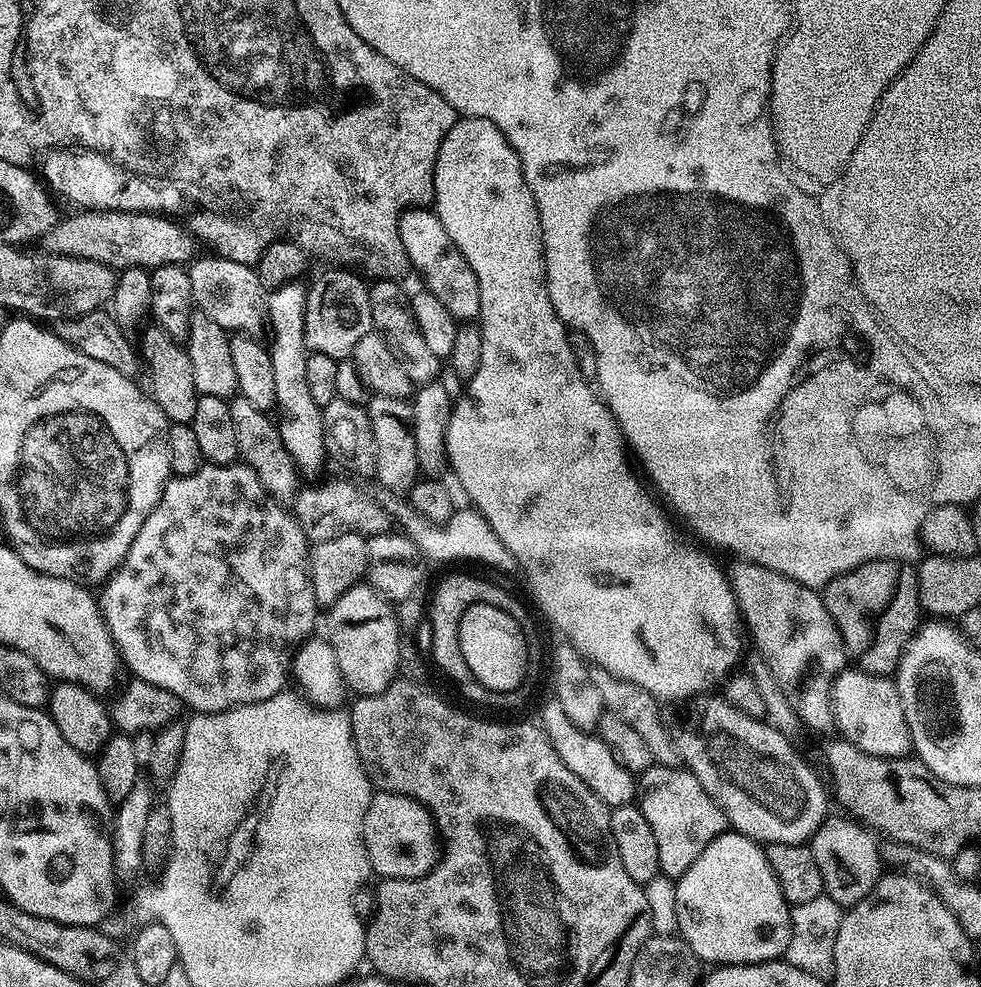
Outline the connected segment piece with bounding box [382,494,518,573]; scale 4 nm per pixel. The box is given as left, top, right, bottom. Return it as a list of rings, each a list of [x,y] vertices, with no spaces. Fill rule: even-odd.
[[[396,494],[385,495],[385,500],[382,500],[382,507],[393,521],[396,520],[399,531],[410,538],[410,542],[414,542],[418,546],[418,550],[424,555],[425,561],[432,560],[481,560],[484,564],[489,564],[492,568],[497,568],[500,572],[516,572],[518,565],[514,554],[510,554],[510,550],[506,550],[506,546],[502,546],[502,538],[498,538],[498,534],[494,534],[494,530],[490,530],[490,522],[486,522],[486,518],[482,518],[482,514],[476,511],[471,506],[457,507],[453,512],[452,517],[445,524],[435,524],[430,522],[422,514],[418,514],[412,509],[411,504],[407,499],[401,498]]]

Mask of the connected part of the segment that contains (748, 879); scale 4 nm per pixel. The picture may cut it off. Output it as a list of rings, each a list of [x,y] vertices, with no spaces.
[[[725,830],[676,880],[676,913],[678,935],[685,940],[700,962],[708,966],[726,964],[761,964],[767,960],[779,960],[788,951],[792,929],[792,908],[770,870],[764,848],[748,836],[735,830]]]

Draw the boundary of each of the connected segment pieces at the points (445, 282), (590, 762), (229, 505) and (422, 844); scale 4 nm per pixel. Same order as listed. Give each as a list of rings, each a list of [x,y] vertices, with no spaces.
[[[409,208],[400,215],[400,243],[408,260],[420,271],[424,279],[423,287],[434,298],[439,298],[446,305],[446,310],[458,322],[472,322],[480,315],[482,294],[478,290],[478,278],[474,278],[474,270],[470,270],[470,262],[462,258],[462,250],[454,246],[450,234],[446,234],[446,226],[436,217],[435,211],[423,208]]]
[[[548,704],[548,711],[544,712],[541,724],[545,727],[550,746],[554,746],[558,758],[566,762],[566,770],[577,776],[609,809],[633,803],[637,799],[637,777],[630,770],[626,770],[626,766],[622,766],[618,758],[614,758],[614,754],[610,754],[610,746],[606,746],[606,742],[602,742],[599,735],[584,731],[570,722],[562,706],[556,708],[556,704]]]
[[[243,462],[205,463],[204,467],[189,476],[172,476],[164,485],[154,510],[150,510],[146,522],[142,522],[142,530],[138,530],[126,558],[104,581],[98,592],[100,613],[104,615],[123,667],[125,664],[137,680],[145,680],[154,686],[162,686],[162,690],[170,690],[170,694],[178,694],[180,701],[189,709],[193,708],[191,711],[196,714],[225,712],[227,708],[237,708],[239,704],[253,704],[274,698],[274,694],[285,691],[287,684],[284,683],[287,680],[289,683],[296,649],[313,635],[312,627],[316,624],[318,605],[314,598],[312,575],[308,572],[309,555],[310,541],[304,536],[295,516],[264,489],[254,470],[250,470]]]
[[[377,791],[364,819],[364,845],[372,871],[385,880],[413,880],[424,876],[438,859],[438,833],[428,809],[417,800],[393,792]]]

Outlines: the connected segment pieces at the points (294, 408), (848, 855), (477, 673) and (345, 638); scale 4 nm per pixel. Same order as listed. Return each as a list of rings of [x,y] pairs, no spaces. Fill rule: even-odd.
[[[300,282],[283,284],[267,293],[267,327],[272,327],[270,351],[274,362],[274,394],[282,442],[297,467],[312,472],[326,462],[324,414],[306,383],[306,308],[308,288]]]
[[[832,814],[825,819],[812,836],[810,847],[814,862],[818,862],[818,870],[822,873],[824,895],[841,906],[851,906],[862,902],[880,881],[880,848],[876,845],[877,837],[863,824],[847,815],[839,815]]]
[[[475,604],[462,614],[462,622],[458,626],[458,642],[462,646],[462,658],[466,658],[466,666],[470,666],[472,678],[492,691],[514,691],[526,675],[527,646],[524,631],[518,622],[514,622],[510,615],[498,606],[489,604]]]
[[[361,582],[346,590],[338,602],[334,602],[327,609],[328,612],[328,633],[326,639],[332,645],[334,658],[338,658],[338,670],[342,674],[345,685],[349,689],[353,688],[356,696],[373,696],[382,694],[386,686],[392,684],[392,679],[396,676],[399,668],[400,650],[396,643],[398,638],[397,609],[383,596],[379,596],[372,588],[371,584]]]

